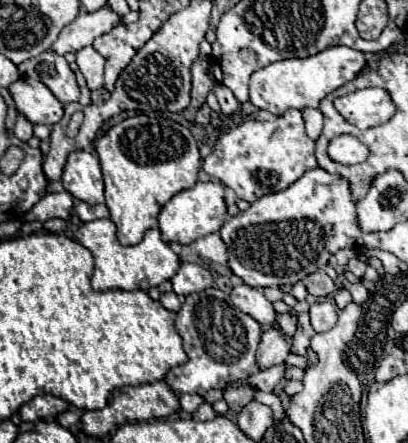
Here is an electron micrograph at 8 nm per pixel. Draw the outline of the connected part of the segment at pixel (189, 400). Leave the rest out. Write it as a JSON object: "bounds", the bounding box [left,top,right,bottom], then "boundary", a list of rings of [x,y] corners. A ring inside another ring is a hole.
{"bounds":[179,395,203,413],"boundary":[[[183,395],[183,397],[179,397],[179,403],[181,403],[183,411],[195,413],[197,407],[203,403],[203,397],[199,397],[199,395]]]}

